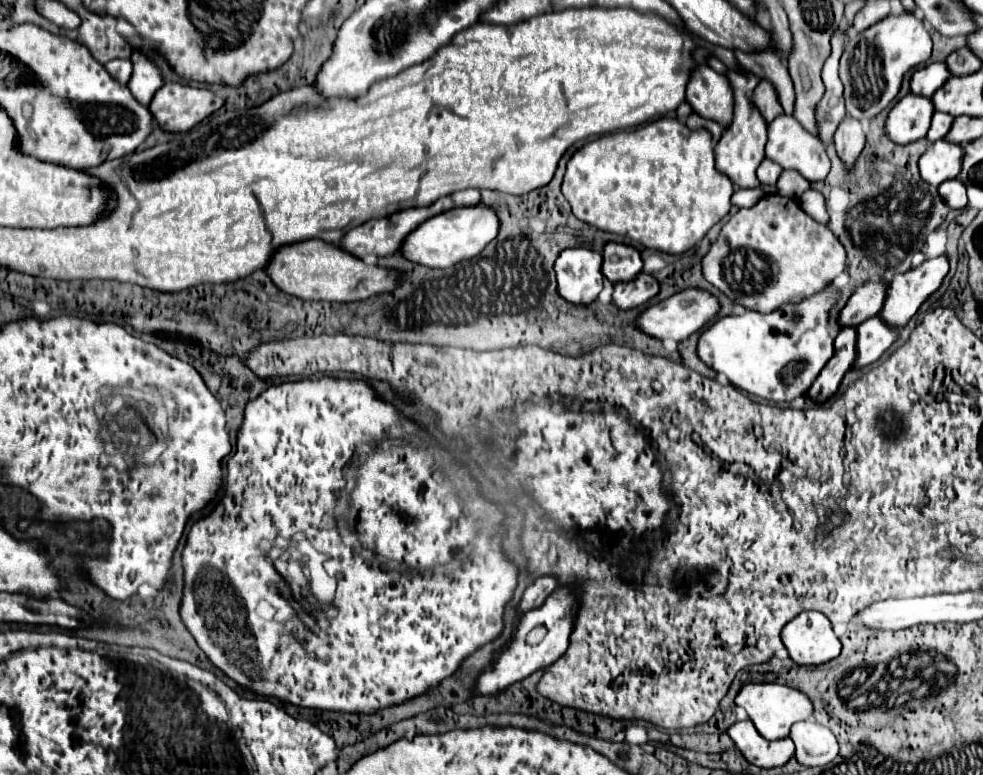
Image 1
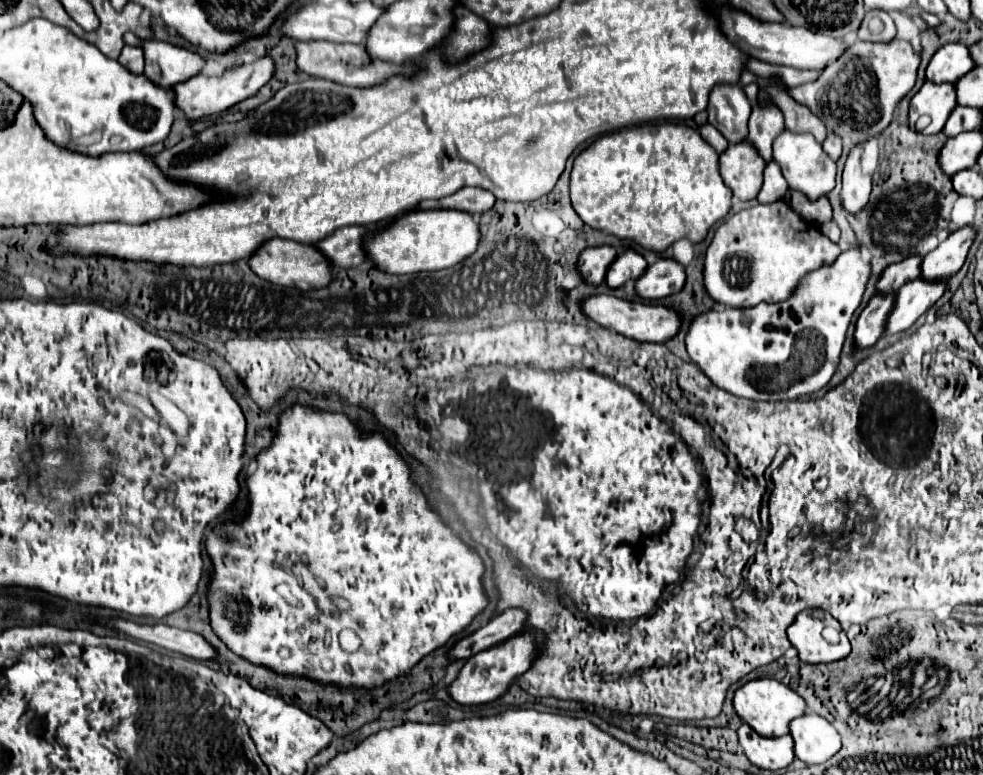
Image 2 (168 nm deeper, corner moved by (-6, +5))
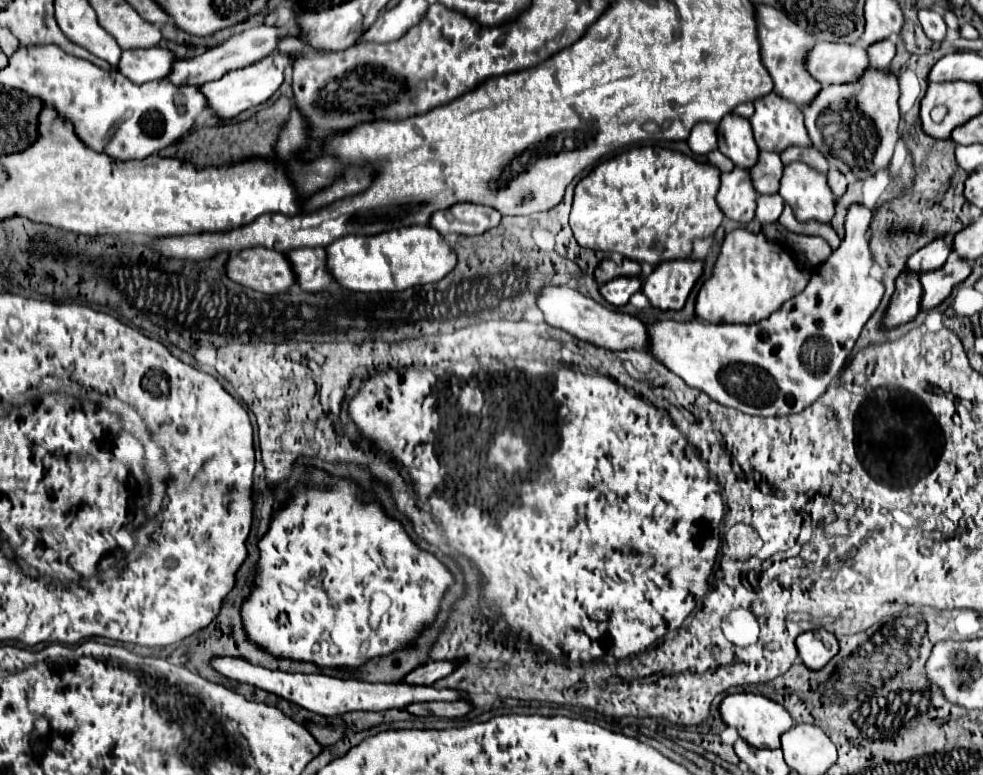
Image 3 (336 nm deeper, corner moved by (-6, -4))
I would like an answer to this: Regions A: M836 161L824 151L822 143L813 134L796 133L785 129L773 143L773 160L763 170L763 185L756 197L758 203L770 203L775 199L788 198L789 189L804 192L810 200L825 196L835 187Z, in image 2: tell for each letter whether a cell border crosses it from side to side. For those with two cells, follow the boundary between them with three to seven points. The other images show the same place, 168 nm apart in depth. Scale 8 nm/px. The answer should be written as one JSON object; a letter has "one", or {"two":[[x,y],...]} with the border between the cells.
{"A":{"two":[[774,159],[781,174],[789,188]]}}

